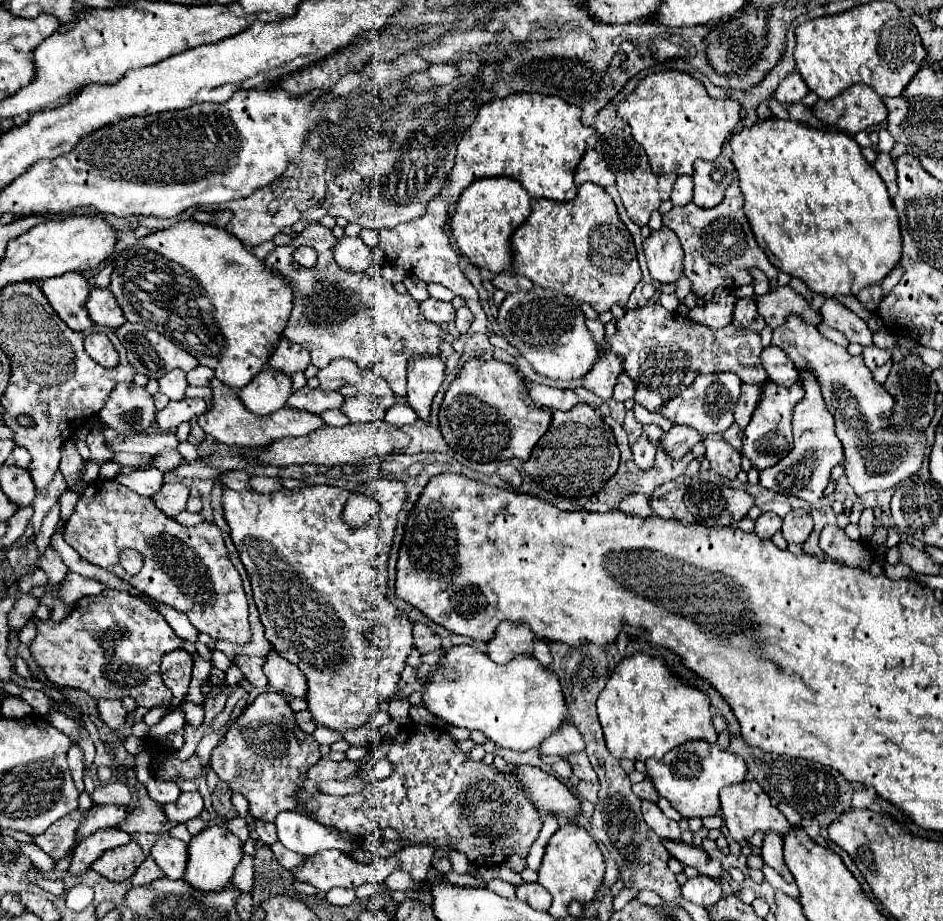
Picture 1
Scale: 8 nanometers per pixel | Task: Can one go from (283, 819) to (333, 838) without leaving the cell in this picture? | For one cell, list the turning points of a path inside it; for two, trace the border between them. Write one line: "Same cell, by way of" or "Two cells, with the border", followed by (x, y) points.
Same cell, by way of (296, 820), (314, 835)

